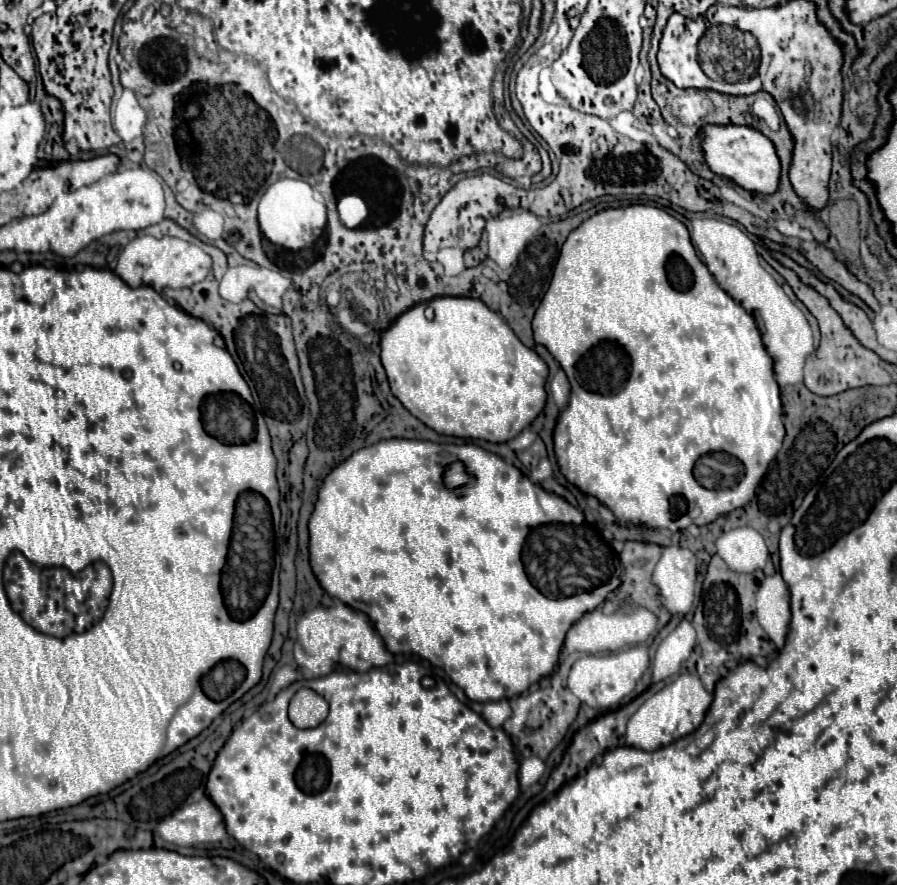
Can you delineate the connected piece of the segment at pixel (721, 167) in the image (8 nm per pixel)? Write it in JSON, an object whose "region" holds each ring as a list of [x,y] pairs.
{"region":[[[706,125],[700,135],[700,145],[706,153],[706,163],[716,175],[736,181],[740,187],[756,193],[776,193],[780,183],[780,157],[774,143],[752,127],[738,125]]]}

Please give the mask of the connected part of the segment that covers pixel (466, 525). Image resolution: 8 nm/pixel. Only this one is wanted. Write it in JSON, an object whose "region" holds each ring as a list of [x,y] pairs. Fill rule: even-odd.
{"region":[[[388,439],[384,443],[374,443],[372,447],[364,447],[364,451],[356,451],[356,455],[348,457],[340,467],[336,467],[336,471],[332,471],[332,475],[328,475],[328,479],[324,479],[308,529],[310,529],[310,565],[320,585],[342,603],[348,603],[350,607],[356,607],[358,611],[364,611],[374,621],[376,631],[380,631],[380,637],[384,639],[390,653],[416,653],[428,659],[432,665],[444,669],[446,675],[458,687],[464,689],[470,701],[512,699],[514,695],[526,691],[530,685],[538,683],[540,679],[550,677],[558,663],[558,655],[562,651],[568,629],[584,613],[600,607],[606,601],[606,597],[618,589],[618,585],[614,585],[612,581],[616,573],[618,557],[614,549],[608,545],[608,541],[602,539],[598,529],[584,519],[584,513],[572,507],[566,499],[558,497],[556,493],[548,493],[540,485],[534,485],[526,475],[522,475],[514,465],[506,463],[502,457],[474,443],[448,445],[448,443],[432,443],[432,441]],[[454,461],[460,461],[464,465],[464,471],[472,477],[472,481],[468,481],[460,489],[460,493],[454,493],[444,485],[446,467]]]}

